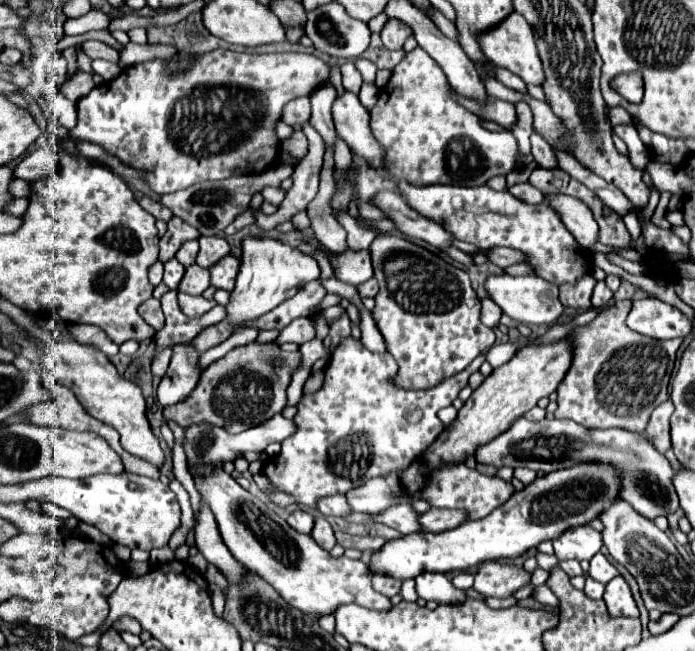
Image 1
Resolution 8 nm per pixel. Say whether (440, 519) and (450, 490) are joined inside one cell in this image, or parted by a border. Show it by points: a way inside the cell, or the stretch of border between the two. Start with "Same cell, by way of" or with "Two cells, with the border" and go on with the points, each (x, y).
Two cells, with the border (432, 507), (463, 510), (466, 512), (467, 519)

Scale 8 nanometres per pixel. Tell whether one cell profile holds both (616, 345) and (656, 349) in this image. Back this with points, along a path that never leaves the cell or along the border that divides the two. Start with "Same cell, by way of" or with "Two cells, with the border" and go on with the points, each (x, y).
Same cell, by way of (636, 339)

